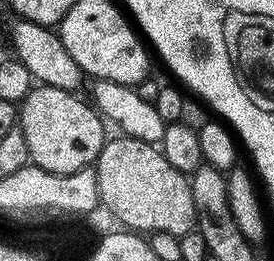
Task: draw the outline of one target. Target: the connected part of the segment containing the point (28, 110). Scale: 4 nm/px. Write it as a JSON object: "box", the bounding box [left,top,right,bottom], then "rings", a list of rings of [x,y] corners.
{"box":[17,83,105,174],"rings":[[[36,83],[29,89],[28,94],[18,105],[19,122],[17,125],[18,135],[23,135],[23,144],[31,155],[30,163],[41,170],[49,170],[49,174],[73,174],[83,168],[94,165],[98,160],[105,143],[103,127],[105,121],[94,107],[82,95],[61,90],[57,86]]]}

